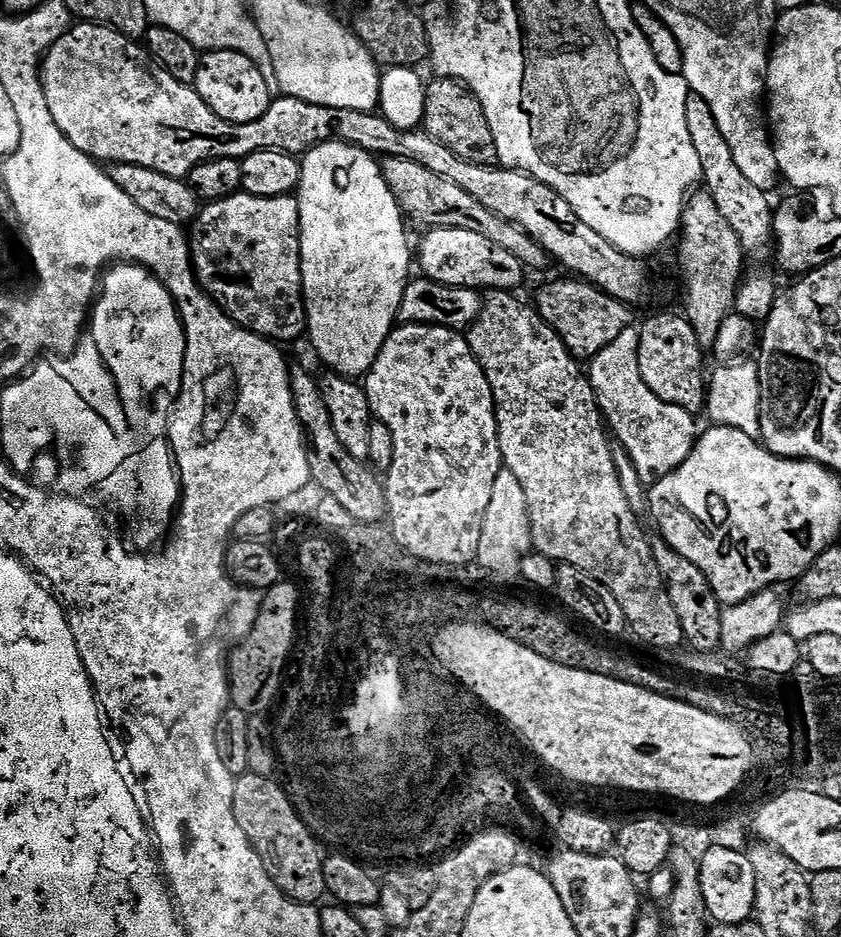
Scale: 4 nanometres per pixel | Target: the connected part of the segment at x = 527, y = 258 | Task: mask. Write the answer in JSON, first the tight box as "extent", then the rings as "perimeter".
{"extent":[382,156,546,270],"perimeter":[[[386,156],[382,160],[382,171],[386,186],[390,186],[401,212],[409,221],[417,220],[428,228],[453,228],[482,234],[485,238],[490,238],[490,242],[510,250],[510,254],[514,254],[514,258],[518,258],[518,262],[522,262],[528,270],[540,268],[546,261],[544,247],[534,242],[534,238],[530,238],[522,226],[514,226],[514,222],[498,218],[498,214],[494,214],[494,210],[486,210],[478,198],[473,198],[466,194],[466,190],[454,186],[454,182],[446,182],[446,178],[426,170],[426,166],[418,166],[418,162],[410,162],[406,158]]]}

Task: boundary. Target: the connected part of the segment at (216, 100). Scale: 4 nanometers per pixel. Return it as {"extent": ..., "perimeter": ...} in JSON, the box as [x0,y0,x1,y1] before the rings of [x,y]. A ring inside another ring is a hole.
{"extent":[194,52,274,124],"perimeter":[[[209,52],[200,57],[198,78],[194,87],[196,93],[206,102],[206,106],[214,110],[214,114],[235,124],[245,124],[262,118],[262,114],[266,114],[266,110],[272,105],[274,92],[268,89],[270,80],[264,74],[264,68],[254,66],[254,62],[250,62],[250,58],[242,54]]]}

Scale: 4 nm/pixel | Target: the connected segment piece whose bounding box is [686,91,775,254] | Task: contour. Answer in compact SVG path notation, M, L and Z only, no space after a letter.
M689 91L687 96L686 126L689 127L690 140L702 165L703 185L717 203L719 213L738 234L745 253L752 254L762 249L767 243L769 245L773 237L772 224L775 216L773 203L769 202L771 199L766 192L753 186L751 181L743 175L742 170L734 161L734 154L731 153L726 138L722 136L718 128L710 106L706 104L706 100L701 95L694 91Z

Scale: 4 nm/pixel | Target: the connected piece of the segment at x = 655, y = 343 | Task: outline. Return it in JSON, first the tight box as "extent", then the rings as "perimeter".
{"extent":[638,312,706,414],"perimeter":[[[664,312],[661,316],[652,316],[645,324],[639,325],[640,345],[638,346],[638,366],[642,370],[642,378],[662,402],[670,402],[674,406],[682,406],[693,414],[700,414],[706,408],[706,372],[704,376],[705,349],[700,347],[698,338],[683,315],[675,316],[672,312]]]}

